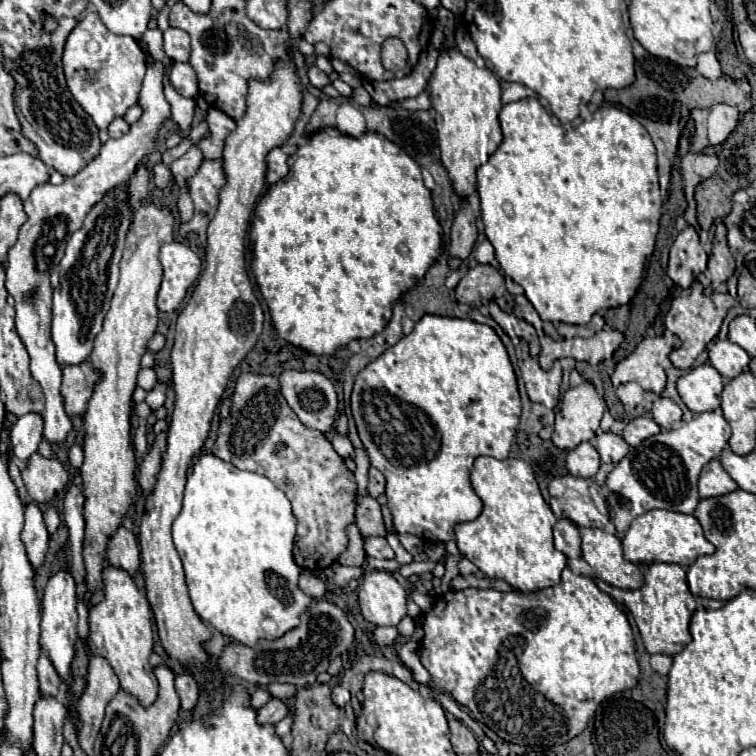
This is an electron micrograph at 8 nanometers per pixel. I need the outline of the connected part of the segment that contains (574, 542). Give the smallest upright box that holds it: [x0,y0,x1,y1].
[554,519,580,557]

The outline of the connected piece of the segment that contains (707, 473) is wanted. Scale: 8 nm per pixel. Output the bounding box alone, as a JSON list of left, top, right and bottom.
[698,459,738,499]

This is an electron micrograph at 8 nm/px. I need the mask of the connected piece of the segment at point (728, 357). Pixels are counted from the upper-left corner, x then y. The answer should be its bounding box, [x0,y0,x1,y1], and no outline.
[708,339,750,379]

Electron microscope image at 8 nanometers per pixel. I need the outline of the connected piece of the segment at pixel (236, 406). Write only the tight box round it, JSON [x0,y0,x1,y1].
[212,373,356,571]

